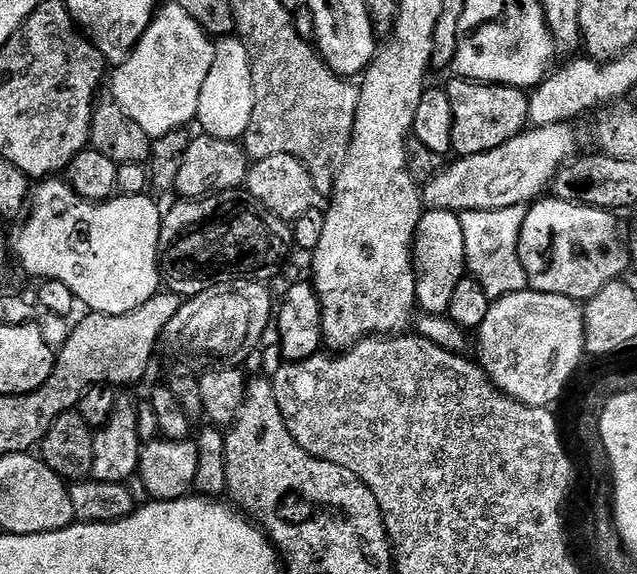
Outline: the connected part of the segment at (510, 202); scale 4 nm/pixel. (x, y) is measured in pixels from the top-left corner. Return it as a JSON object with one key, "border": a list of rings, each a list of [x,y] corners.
{"border":[[[571,124],[524,130],[488,152],[458,157],[422,185],[424,205],[446,212],[488,212],[509,206],[529,204],[549,187],[556,170],[576,155],[575,132]]]}

